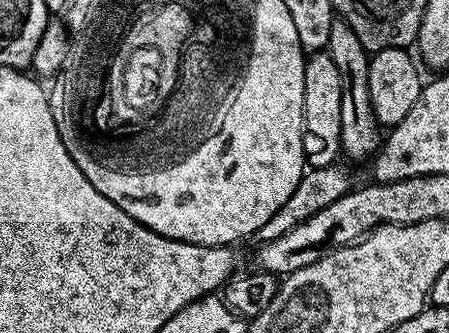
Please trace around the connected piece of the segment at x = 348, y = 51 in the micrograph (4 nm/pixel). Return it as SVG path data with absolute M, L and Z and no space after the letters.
M339 18L333 19L330 26L330 38L326 49L330 58L334 58L334 66L338 66L338 75L342 77L342 134L340 146L343 155L371 157L381 147L382 128L376 122L376 115L370 106L370 90L368 86L368 62L370 53L358 42L358 34L350 30L350 26Z

